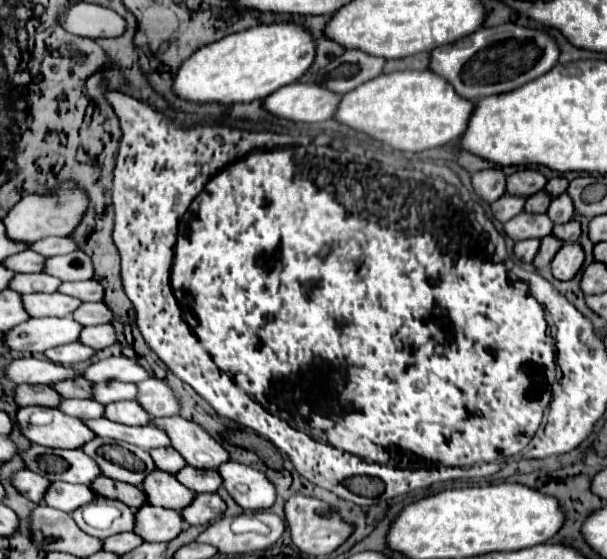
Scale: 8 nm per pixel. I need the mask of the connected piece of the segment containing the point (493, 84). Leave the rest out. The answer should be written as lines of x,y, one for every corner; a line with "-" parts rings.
501,24
495,28
479,28
473,34
439,46
431,52
429,70
445,78
455,92
471,102
491,94
511,92
551,70
557,64
559,48
545,30
523,28
517,24

